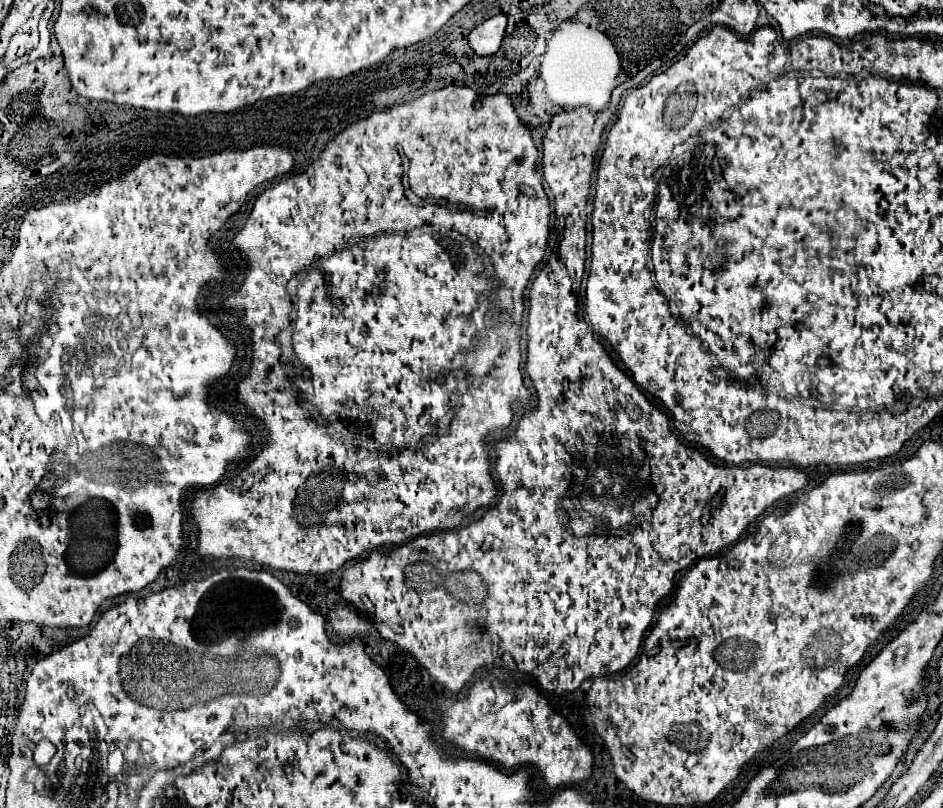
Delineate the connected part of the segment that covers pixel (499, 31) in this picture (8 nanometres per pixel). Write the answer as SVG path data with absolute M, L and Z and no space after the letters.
M503 14L493 16L471 30L469 46L477 56L493 56L503 40L503 32L507 26L507 18Z

